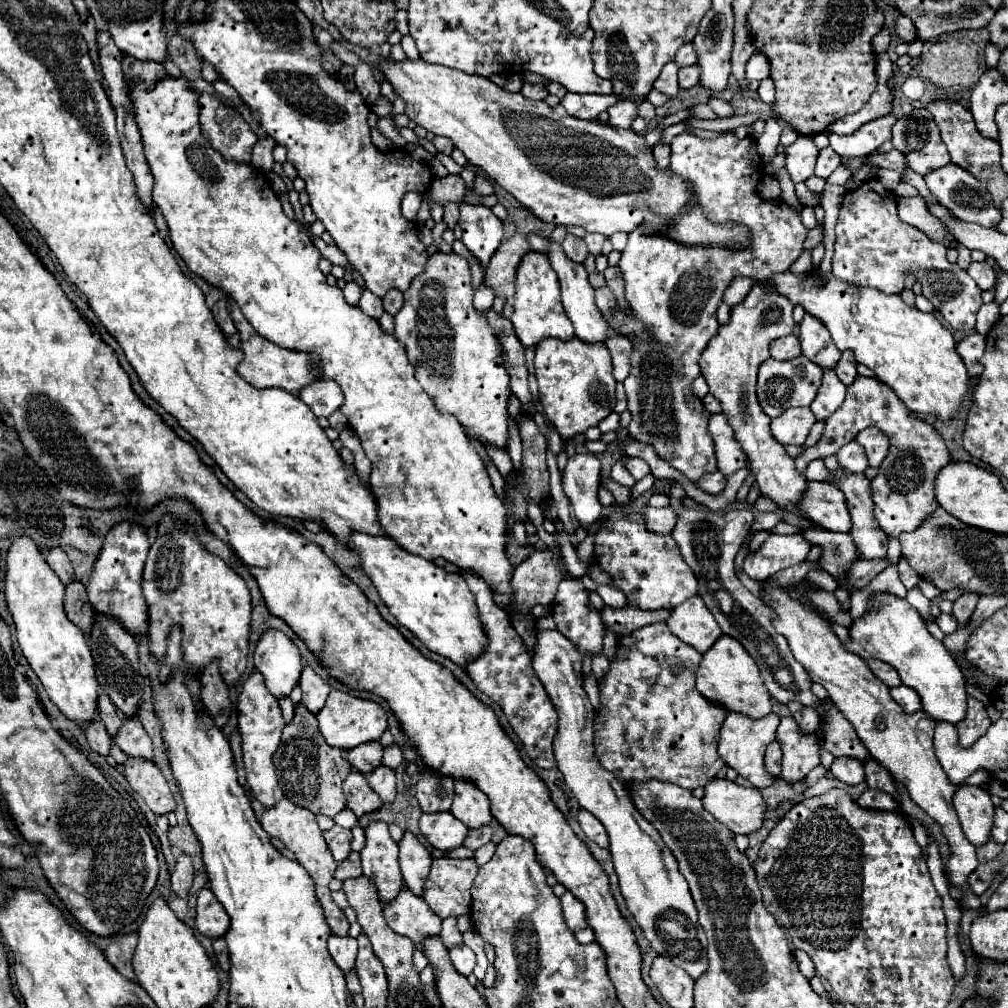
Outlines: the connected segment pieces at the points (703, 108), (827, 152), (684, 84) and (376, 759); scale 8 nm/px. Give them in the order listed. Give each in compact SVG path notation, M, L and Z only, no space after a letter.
M697 104L691 107L694 119L716 119L717 115L708 104Z
M826 147L820 151L818 161L816 161L816 175L822 179L828 179L830 173L840 165L840 155L836 155L836 151L832 151L832 147Z
M690 65L690 67L682 67L678 71L678 83L682 89L690 89L700 81L700 69L698 65Z
M364 743L362 747L354 747L346 753L348 763L360 773L372 773L382 763L382 745L380 743Z

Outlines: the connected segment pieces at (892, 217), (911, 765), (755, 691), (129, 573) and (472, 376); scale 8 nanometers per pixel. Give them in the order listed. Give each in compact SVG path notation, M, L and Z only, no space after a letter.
M864 181L856 191L844 195L840 217L836 223L836 251L832 259L834 277L860 285L874 287L884 293L900 293L906 273L912 273L922 283L924 297L956 331L972 331L976 313L982 305L980 289L968 273L946 259L946 247L932 241L920 229L900 221L894 195L880 181Z
M766 583L762 587L766 593L770 593L774 601L774 611L778 615L774 619L774 627L780 635L786 637L796 661L802 663L802 667L814 683L820 683L828 691L830 699L840 709L840 713L852 723L870 755L892 775L894 781L902 783L910 799L940 825L942 835L950 847L948 861L944 863L944 875L952 887L958 887L964 893L964 897L958 899L960 907L980 911L980 897L968 891L966 881L968 875L978 867L976 847L966 839L958 815L954 811L952 799L956 787L952 787L950 779L944 775L944 769L940 767L934 755L934 719L930 719L924 711L916 711L912 715L904 713L904 709L890 697L888 687L870 671L870 667L858 655L848 653L842 647L840 639L832 633L826 619L802 607L798 601L790 599L790 595L782 587L772 587Z
M722 635L704 655L700 667L696 671L696 687L698 691L716 705L722 705L726 711L746 715L750 719L762 719L764 715L772 713L772 697L760 679L760 671L754 659L744 651L736 639Z
M122 521L104 537L102 551L90 573L86 593L94 611L104 611L104 615L116 615L128 633L134 637L146 637L148 633L148 609L142 595L142 569L148 555L148 537L140 525Z
M434 253L428 263L426 271L418 275L410 289L404 293L404 307L394 317L394 337L406 347L410 363L416 367L416 379L422 389L434 399L436 409L444 415L452 415L464 427L466 435L476 439L482 445L492 445L498 449L508 447L508 399L512 397L510 391L510 377L504 367L502 347L496 339L496 331L492 331L486 315L480 315L472 305L472 273L468 259L456 253Z

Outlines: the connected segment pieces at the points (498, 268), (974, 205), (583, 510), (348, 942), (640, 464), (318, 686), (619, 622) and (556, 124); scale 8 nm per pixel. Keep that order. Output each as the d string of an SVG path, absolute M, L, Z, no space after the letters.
M514 233L508 237L492 255L490 265L484 275L484 283L494 289L496 295L512 297L514 295L514 281L516 281L516 271L526 253L530 253L532 247L522 233Z
M950 163L942 169L936 169L936 171L930 171L926 177L926 183L928 183L928 189L930 193L942 203L946 205L958 219L962 221L970 221L970 223L978 223L982 227L996 227L1002 219L1002 213L994 207L994 201L992 201L992 195L988 195L986 187L976 179L972 177L968 171L964 171L962 167Z
M574 455L568 459L566 473L562 477L562 487L566 497L570 499L574 513L580 525L592 525L600 517L601 462L594 455Z
M330 935L330 939L328 939L328 951L330 951L332 959L336 961L336 965L338 965L342 971L354 969L354 961L356 961L356 953L358 953L358 943L356 943L356 939Z
M624 457L624 463L626 463L626 469L632 473L632 477L634 477L636 481L640 481L644 475L650 473L648 463L644 463L642 459L628 459L628 457Z
M304 665L302 677L300 677L300 689L302 689L302 705L316 715L324 707L330 687L308 665Z
M606 607L602 613L604 623L616 633L632 633L632 629L642 627L642 623L654 623L654 621L666 621L674 609L656 609L656 611L642 611L634 607L622 607L622 609L612 609Z
M388 59L388 61L384 61L380 65L380 73L382 73L384 81L388 81L394 87L396 95L404 101L404 105L406 105L404 113L408 115L410 121L414 121L416 125L424 127L432 135L448 137L452 141L452 145L464 153L464 157L468 159L468 165L486 171L486 175L490 179L494 179L502 189L506 189L510 195L514 195L526 209L530 209L544 223L552 223L552 225L580 225L588 233L600 233L604 237L610 237L610 235L614 235L618 231L630 233L638 225L644 225L644 233L660 233L660 235L670 237L672 241L678 241L682 245L716 245L716 247L724 247L724 249L748 249L752 245L752 233L750 233L750 229L742 227L740 223L732 223L732 221L728 221L728 223L712 223L710 219L706 219L706 215L702 213L702 207L696 201L694 185L688 183L686 179L678 177L672 169L658 169L656 161L654 161L654 155L652 155L652 149L646 145L644 137L638 135L638 133L634 133L632 129L618 129L618 127L612 127L612 125L602 125L598 121L576 119L576 117L568 115L562 105L550 107L546 101L534 101L534 99L526 99L522 93L510 93L510 91L494 85L488 77L466 75L466 73L460 73L456 69L448 69L448 67L442 67L442 65L430 65L424 59L404 59L404 61Z

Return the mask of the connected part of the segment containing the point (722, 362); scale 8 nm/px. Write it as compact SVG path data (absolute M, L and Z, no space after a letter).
M754 285L746 299L732 307L728 323L720 325L718 333L710 339L704 355L700 357L700 369L710 393L722 403L722 413L734 429L736 441L750 459L750 471L756 473L756 483L762 495L772 499L778 507L796 513L808 479L796 471L794 459L788 457L784 447L774 441L770 433L770 417L764 415L756 399L758 367L770 357L770 343L794 331L796 323L792 319L792 309L792 303L784 295L768 287Z

